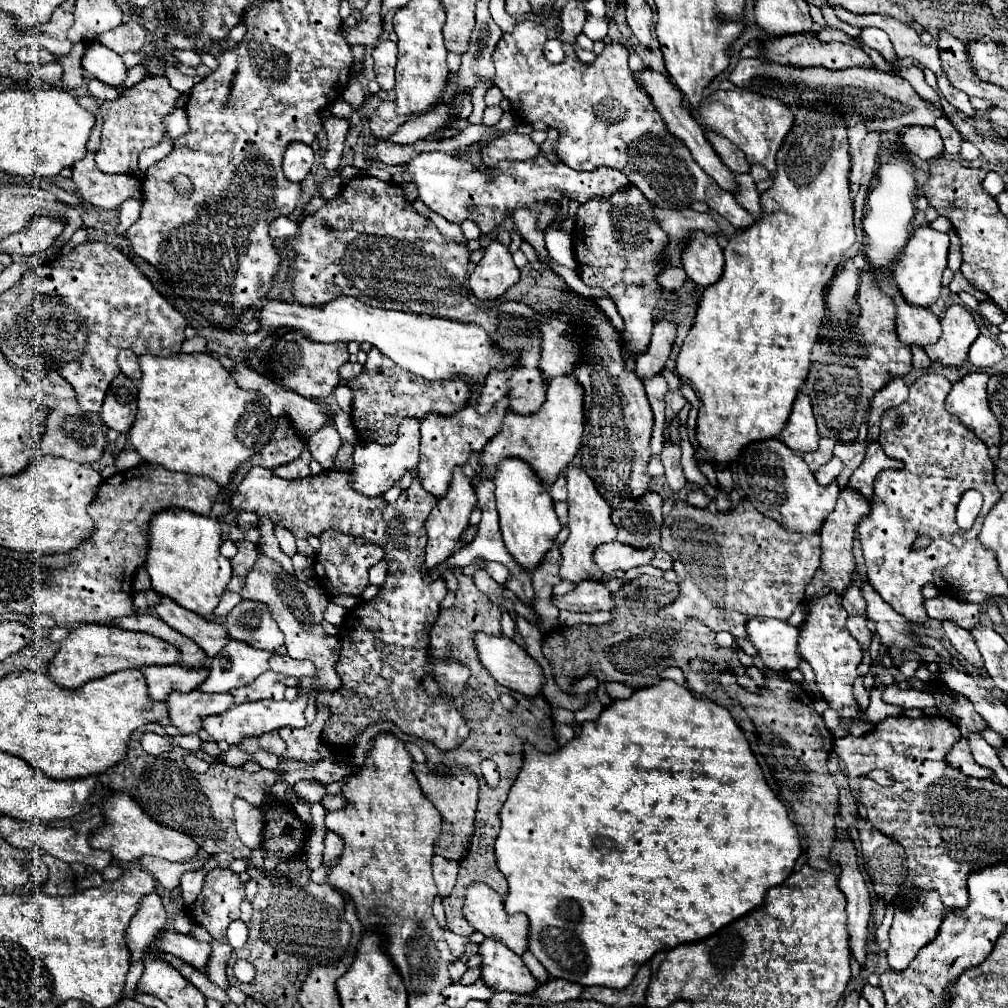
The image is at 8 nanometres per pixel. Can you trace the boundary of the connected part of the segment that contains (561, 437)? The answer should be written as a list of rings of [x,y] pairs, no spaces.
[[[574,375],[554,377],[548,385],[548,397],[540,411],[530,415],[520,415],[508,411],[504,417],[502,429],[492,437],[492,441],[484,447],[484,469],[488,469],[488,477],[494,477],[496,465],[502,457],[522,457],[528,461],[538,477],[552,485],[558,473],[566,471],[570,461],[576,457],[584,433],[584,389],[574,379]]]

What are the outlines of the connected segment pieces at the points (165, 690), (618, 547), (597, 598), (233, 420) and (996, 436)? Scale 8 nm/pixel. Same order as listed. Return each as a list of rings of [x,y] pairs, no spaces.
[[[148,665],[142,669],[148,685],[148,695],[152,701],[164,701],[170,691],[192,691],[196,689],[206,677],[208,677],[208,665],[204,669],[188,669],[176,665],[174,669],[166,669],[166,665],[160,665],[156,671],[156,665]]]
[[[618,541],[598,545],[594,551],[594,563],[598,565],[598,569],[604,575],[614,573],[616,569],[628,571],[632,567],[648,565],[652,557],[654,557],[654,549],[634,549],[630,545],[618,543]]]
[[[580,581],[580,585],[566,595],[552,595],[552,603],[558,609],[568,611],[610,611],[614,607],[612,593],[600,581]]]
[[[176,353],[172,357],[156,357],[156,355],[142,355],[138,359],[140,363],[140,369],[142,369],[142,381],[140,381],[140,387],[138,387],[138,413],[136,413],[136,421],[130,429],[130,443],[134,445],[134,449],[140,453],[140,457],[148,463],[158,463],[170,471],[184,471],[184,473],[190,473],[190,475],[204,475],[204,477],[210,477],[214,479],[220,487],[226,487],[230,485],[234,473],[244,465],[244,461],[248,461],[252,455],[260,453],[260,449],[268,443],[270,435],[272,435],[272,415],[268,411],[268,403],[266,403],[266,397],[264,397],[264,403],[262,403],[262,395],[256,393],[256,391],[244,391],[240,389],[230,377],[228,377],[228,371],[220,365],[220,361],[216,361],[214,357],[210,357],[208,353]]]
[[[966,373],[960,381],[952,383],[946,407],[948,413],[968,425],[968,429],[972,429],[986,445],[1000,445],[1000,425],[988,407],[986,383],[986,373]]]

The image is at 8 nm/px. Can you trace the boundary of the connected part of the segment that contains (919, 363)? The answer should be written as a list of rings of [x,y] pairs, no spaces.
[[[914,345],[912,347],[912,365],[914,365],[914,369],[920,369],[920,367],[928,367],[930,365],[930,359],[928,359],[928,355],[924,353],[924,349],[920,347],[920,345]]]

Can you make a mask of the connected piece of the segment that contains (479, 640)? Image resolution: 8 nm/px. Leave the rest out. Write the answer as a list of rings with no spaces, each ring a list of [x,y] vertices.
[[[474,633],[474,645],[478,649],[478,659],[480,663],[488,669],[488,673],[504,687],[520,691],[524,695],[538,695],[540,687],[544,683],[544,675],[542,675],[542,667],[524,651],[524,647],[520,647],[518,643],[514,643],[508,637],[494,637],[494,635],[486,635],[486,633]]]

